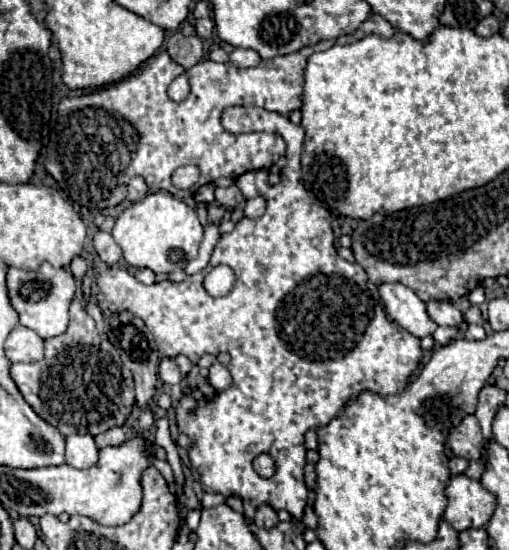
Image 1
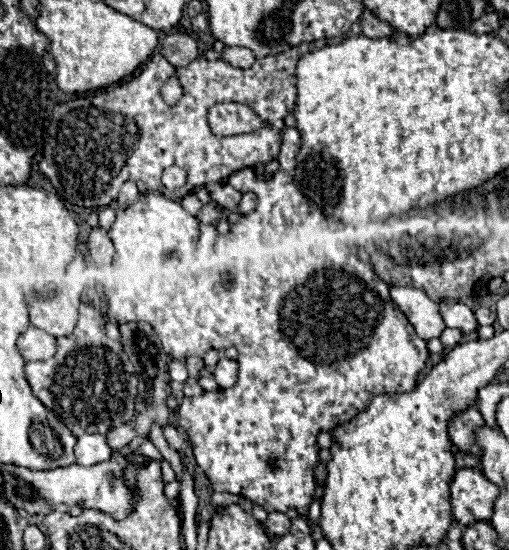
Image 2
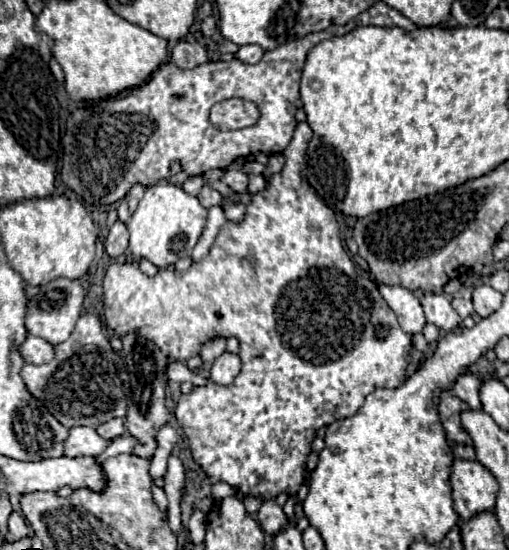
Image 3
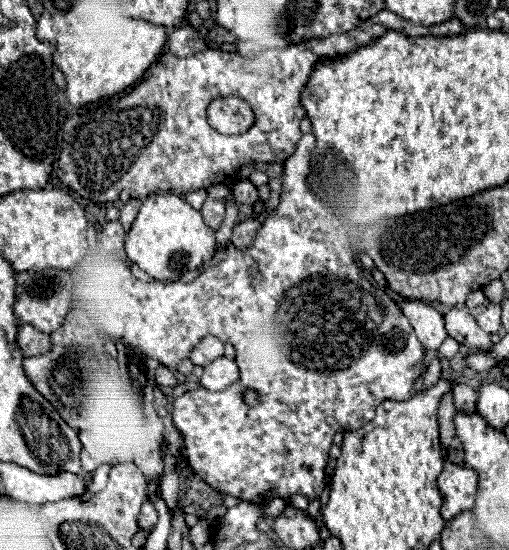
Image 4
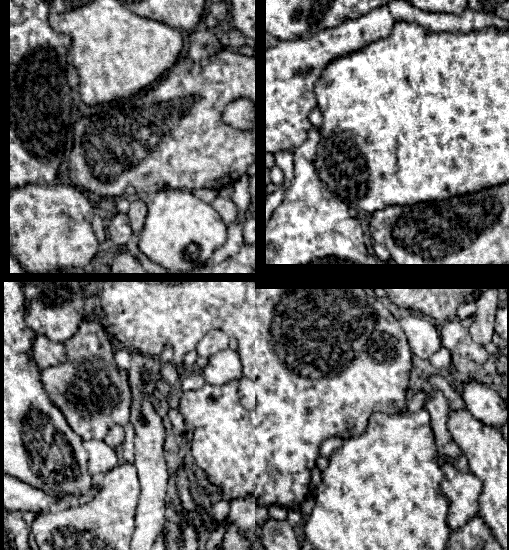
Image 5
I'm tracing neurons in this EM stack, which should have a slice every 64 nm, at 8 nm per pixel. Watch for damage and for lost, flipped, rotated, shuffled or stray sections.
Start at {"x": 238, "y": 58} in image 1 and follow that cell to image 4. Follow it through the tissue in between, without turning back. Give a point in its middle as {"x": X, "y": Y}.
{"x": 248, "y": 49}

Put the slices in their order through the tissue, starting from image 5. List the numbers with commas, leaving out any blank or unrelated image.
5, 4, 3, 2, 1

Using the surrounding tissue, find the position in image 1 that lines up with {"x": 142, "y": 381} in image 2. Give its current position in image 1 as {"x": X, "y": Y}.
{"x": 134, "y": 381}

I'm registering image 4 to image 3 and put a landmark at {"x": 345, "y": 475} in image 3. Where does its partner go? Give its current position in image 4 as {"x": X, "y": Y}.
{"x": 359, "y": 483}

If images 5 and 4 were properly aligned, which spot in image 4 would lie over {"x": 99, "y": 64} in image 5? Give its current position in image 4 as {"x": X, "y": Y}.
{"x": 86, "y": 70}

